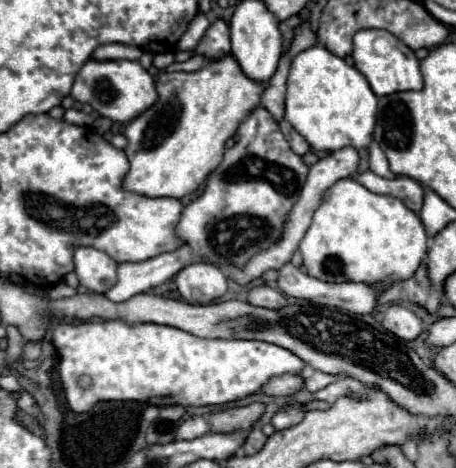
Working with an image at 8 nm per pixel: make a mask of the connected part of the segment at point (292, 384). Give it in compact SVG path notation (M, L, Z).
M280 375L280 377L270 379L262 387L262 393L264 395L274 395L274 397L276 395L292 395L292 393L296 393L302 387L304 387L302 375Z

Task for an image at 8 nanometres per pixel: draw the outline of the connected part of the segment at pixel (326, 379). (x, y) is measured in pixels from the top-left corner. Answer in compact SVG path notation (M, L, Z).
M314 371L309 377L305 380L305 387L310 391L311 393L314 393L327 385L330 385L330 383L334 383L338 377L336 375L330 375L326 373L322 373L320 371Z

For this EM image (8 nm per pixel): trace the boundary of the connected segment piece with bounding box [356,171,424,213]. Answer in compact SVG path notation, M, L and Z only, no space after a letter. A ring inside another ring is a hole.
M366 171L356 177L358 183L368 187L370 191L386 197L396 197L400 199L410 211L418 213L424 205L424 189L418 181L410 177L396 177L396 179L384 179L372 171Z

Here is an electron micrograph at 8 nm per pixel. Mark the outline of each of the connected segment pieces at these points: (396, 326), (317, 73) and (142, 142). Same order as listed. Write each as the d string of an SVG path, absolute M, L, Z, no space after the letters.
M392 305L384 311L384 329L394 333L396 337L404 341L412 341L422 333L422 321L412 309L406 309L402 305Z
M322 45L300 51L290 63L284 119L290 121L314 151L336 151L348 145L364 151L372 141L376 103L378 99L366 77Z
M228 55L196 73L161 72L156 87L160 95L156 105L124 129L128 139L124 153L130 161L130 171L122 187L146 197L182 199L192 195L218 167L226 139L236 133L240 121L258 105L266 85L250 81L236 59Z

